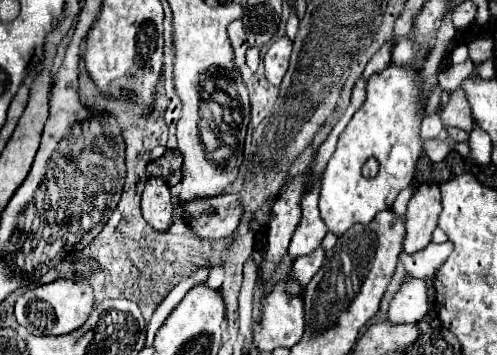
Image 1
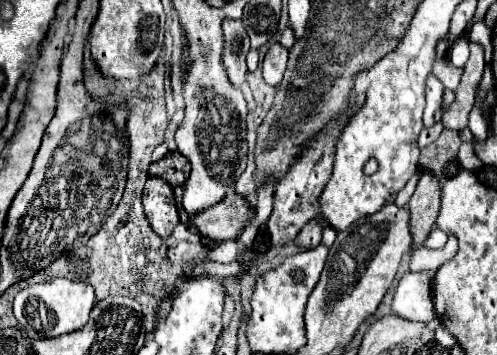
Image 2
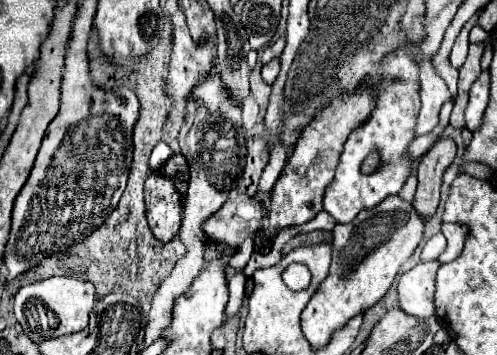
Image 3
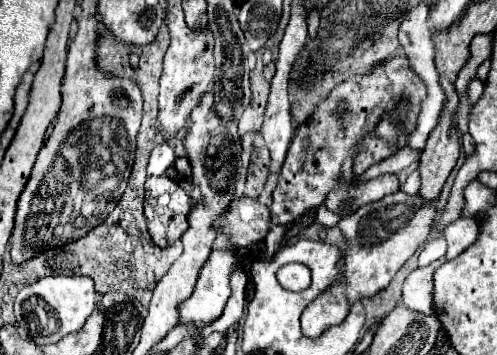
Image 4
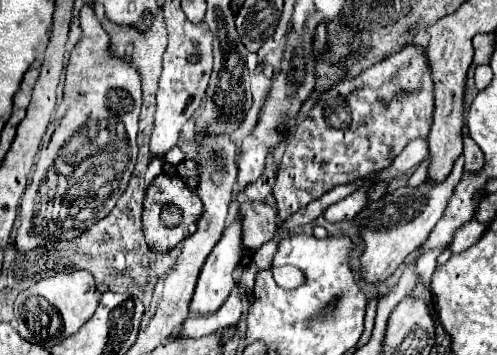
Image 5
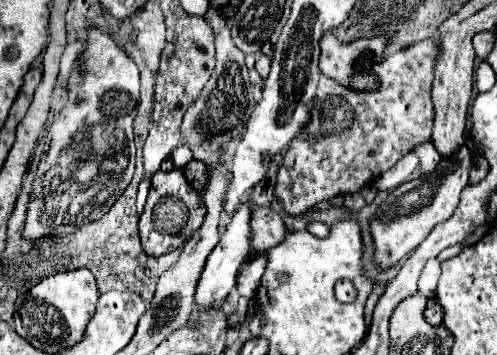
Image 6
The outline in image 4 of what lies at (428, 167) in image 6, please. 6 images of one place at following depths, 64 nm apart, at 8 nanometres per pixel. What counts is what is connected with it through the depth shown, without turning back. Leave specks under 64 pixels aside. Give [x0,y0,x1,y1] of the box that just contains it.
[402,170,420,194]

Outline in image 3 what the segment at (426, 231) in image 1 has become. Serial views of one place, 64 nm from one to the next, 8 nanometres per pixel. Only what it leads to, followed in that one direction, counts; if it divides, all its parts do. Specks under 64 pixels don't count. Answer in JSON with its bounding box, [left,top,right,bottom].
[414,136,456,220]

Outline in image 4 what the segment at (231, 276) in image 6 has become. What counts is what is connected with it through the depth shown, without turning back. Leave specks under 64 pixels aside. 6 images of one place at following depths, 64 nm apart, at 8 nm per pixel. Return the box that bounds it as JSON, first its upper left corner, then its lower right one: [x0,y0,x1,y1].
[180,244,236,326]

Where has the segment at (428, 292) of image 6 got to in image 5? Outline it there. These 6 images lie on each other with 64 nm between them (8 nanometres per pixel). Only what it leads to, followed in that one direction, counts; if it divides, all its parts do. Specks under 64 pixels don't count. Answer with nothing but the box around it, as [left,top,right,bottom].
[418,252,440,292]

